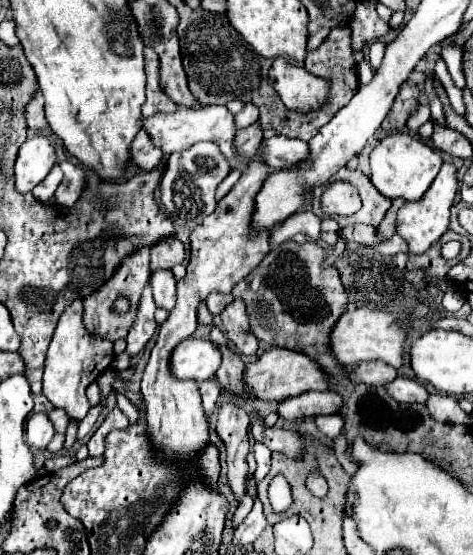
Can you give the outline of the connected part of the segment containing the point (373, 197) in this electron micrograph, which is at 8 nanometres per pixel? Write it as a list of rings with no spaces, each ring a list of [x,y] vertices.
[[[341,169],[341,181],[349,181],[353,187],[357,187],[359,197],[361,197],[361,209],[357,211],[357,215],[349,215],[349,217],[341,217],[341,227],[347,225],[355,225],[355,223],[365,223],[365,225],[373,225],[377,227],[381,223],[381,219],[385,217],[387,209],[391,207],[391,199],[383,197],[375,185],[369,181],[367,175],[363,175],[361,171],[349,171],[349,169]]]

